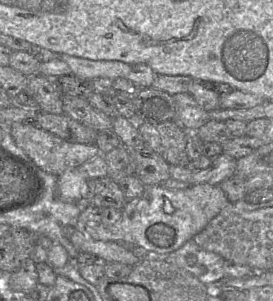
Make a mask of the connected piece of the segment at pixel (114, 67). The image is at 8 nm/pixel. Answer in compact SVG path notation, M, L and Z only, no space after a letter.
M60 55L60 58L67 63L73 75L83 80L128 78L132 67L120 61L89 60L70 55Z

